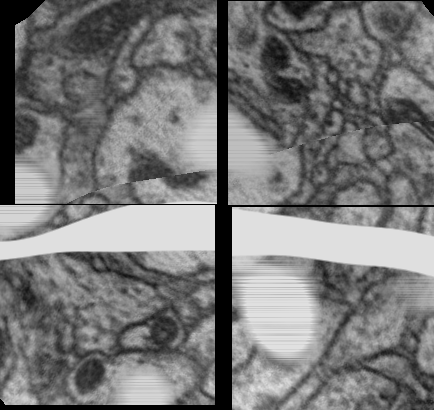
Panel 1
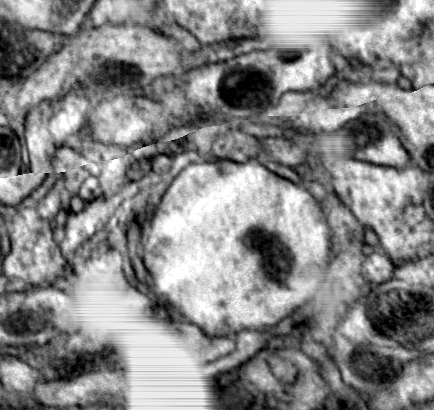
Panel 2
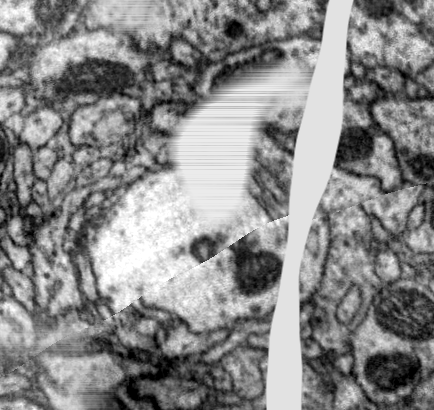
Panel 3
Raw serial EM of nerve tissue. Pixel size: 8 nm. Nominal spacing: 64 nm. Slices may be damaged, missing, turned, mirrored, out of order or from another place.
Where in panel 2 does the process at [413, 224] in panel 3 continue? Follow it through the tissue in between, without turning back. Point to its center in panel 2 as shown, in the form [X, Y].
[415, 214]

